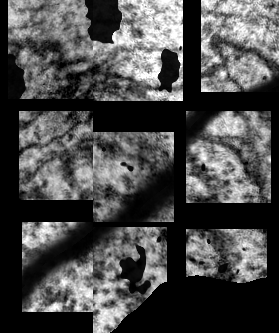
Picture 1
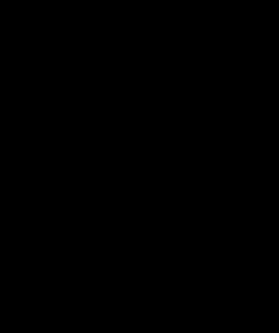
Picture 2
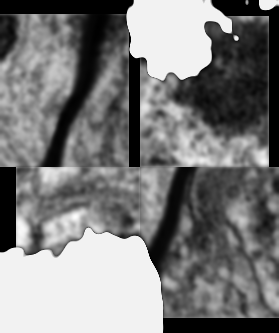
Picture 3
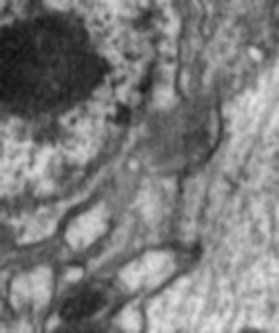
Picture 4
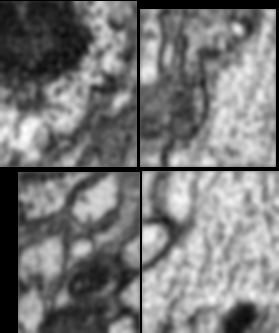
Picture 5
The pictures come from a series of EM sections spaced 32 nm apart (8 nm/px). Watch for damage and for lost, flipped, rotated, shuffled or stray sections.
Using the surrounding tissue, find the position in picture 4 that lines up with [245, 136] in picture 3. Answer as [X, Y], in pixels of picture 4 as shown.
[52, 8]

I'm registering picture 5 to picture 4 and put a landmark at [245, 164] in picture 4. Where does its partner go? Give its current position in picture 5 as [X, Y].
[231, 140]

